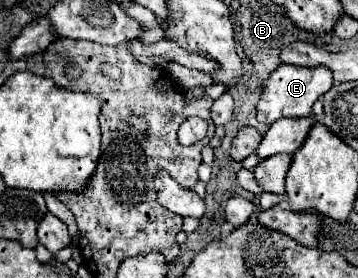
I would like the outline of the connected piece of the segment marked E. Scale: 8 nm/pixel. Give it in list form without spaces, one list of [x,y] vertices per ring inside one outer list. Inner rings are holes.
[[[281,65],[277,67],[265,83],[265,91],[257,105],[257,121],[273,125],[281,117],[307,117],[311,115],[313,103],[333,87],[333,73],[327,67],[295,67]]]

